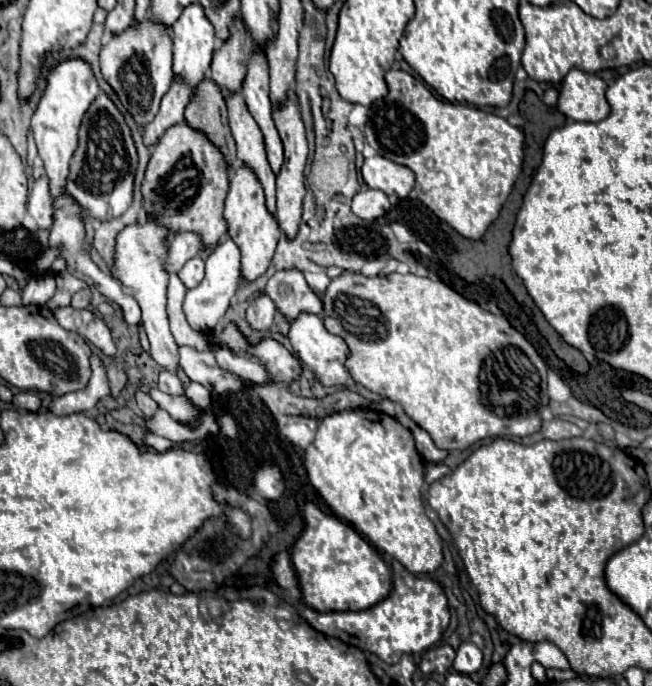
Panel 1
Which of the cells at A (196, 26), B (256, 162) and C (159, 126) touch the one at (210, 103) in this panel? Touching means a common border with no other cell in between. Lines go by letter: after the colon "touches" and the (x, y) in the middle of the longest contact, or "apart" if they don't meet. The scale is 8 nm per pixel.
A: touches (197, 87)
B: touches (230, 129)
C: touches (185, 109)

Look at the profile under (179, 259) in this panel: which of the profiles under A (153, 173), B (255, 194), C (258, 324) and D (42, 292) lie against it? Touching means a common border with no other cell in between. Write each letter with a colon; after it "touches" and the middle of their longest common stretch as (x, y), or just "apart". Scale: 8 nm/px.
A: touches (193, 233)
B: apart
C: apart
D: apart

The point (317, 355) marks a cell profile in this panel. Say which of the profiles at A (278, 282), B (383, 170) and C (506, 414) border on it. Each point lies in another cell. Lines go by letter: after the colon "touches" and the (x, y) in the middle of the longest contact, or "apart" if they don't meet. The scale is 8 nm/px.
A: touches (302, 313)
B: apart
C: touches (347, 347)

